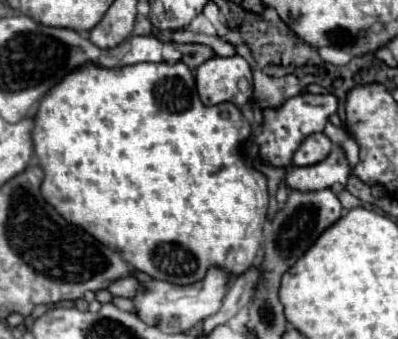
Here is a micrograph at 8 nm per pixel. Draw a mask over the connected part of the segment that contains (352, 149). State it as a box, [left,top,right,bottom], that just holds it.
[341,135,359,168]

